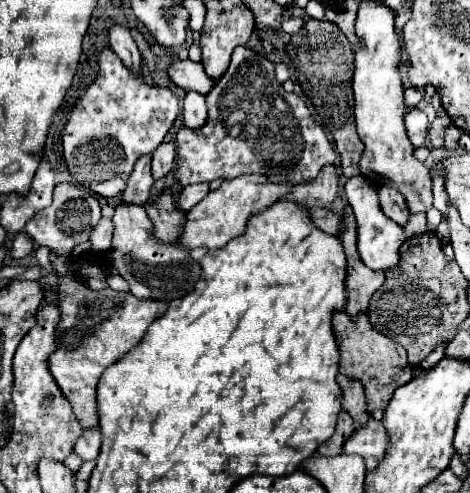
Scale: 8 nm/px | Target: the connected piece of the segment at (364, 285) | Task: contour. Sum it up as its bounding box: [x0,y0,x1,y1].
[338,204,384,316]

